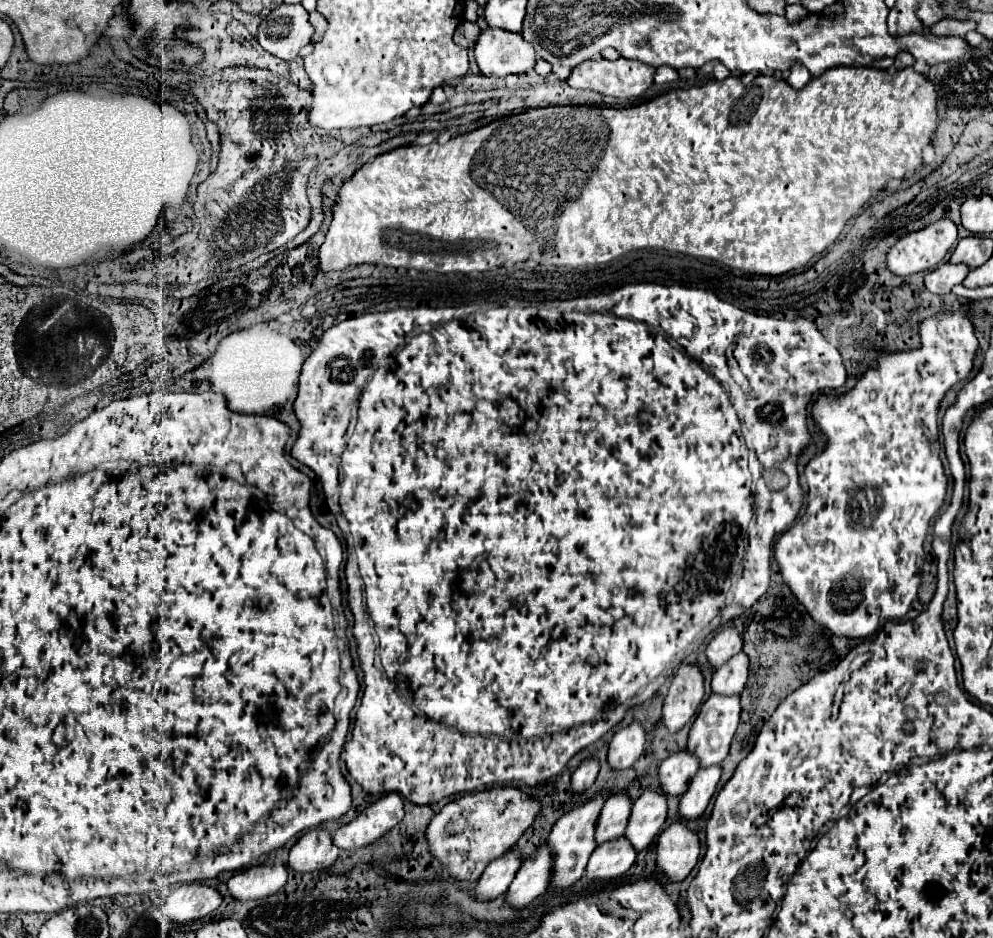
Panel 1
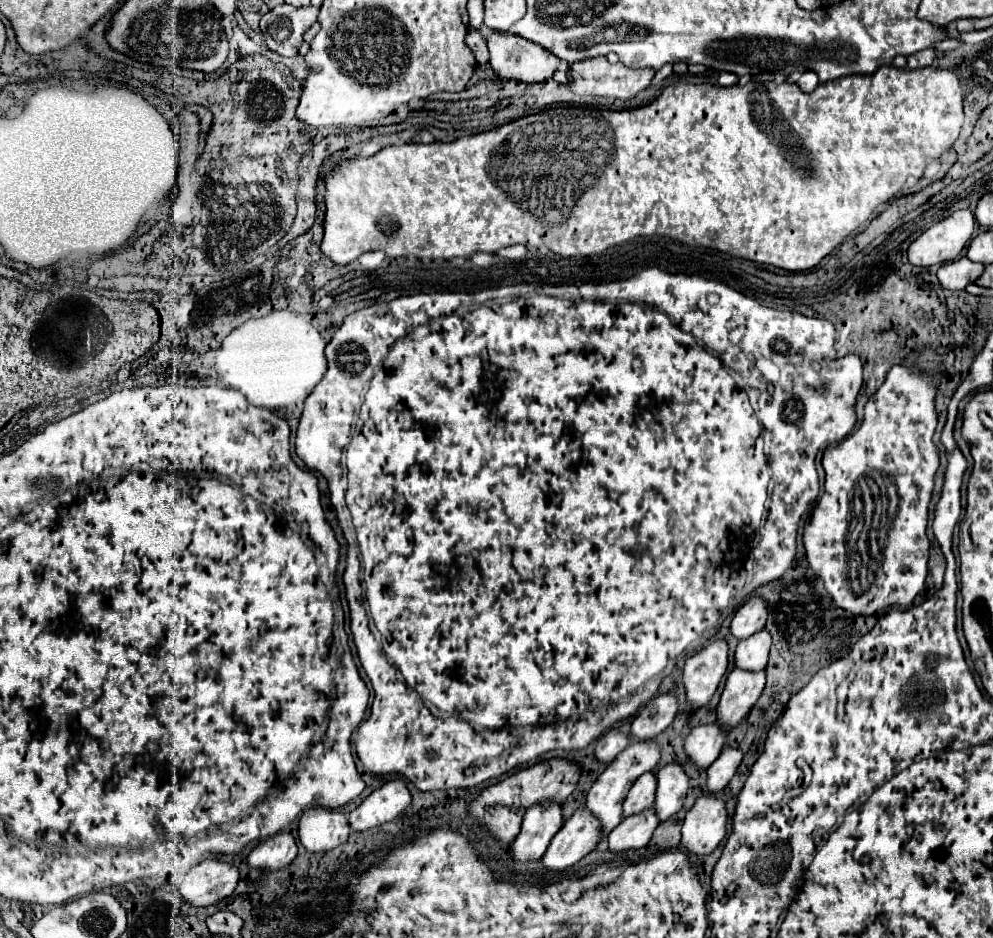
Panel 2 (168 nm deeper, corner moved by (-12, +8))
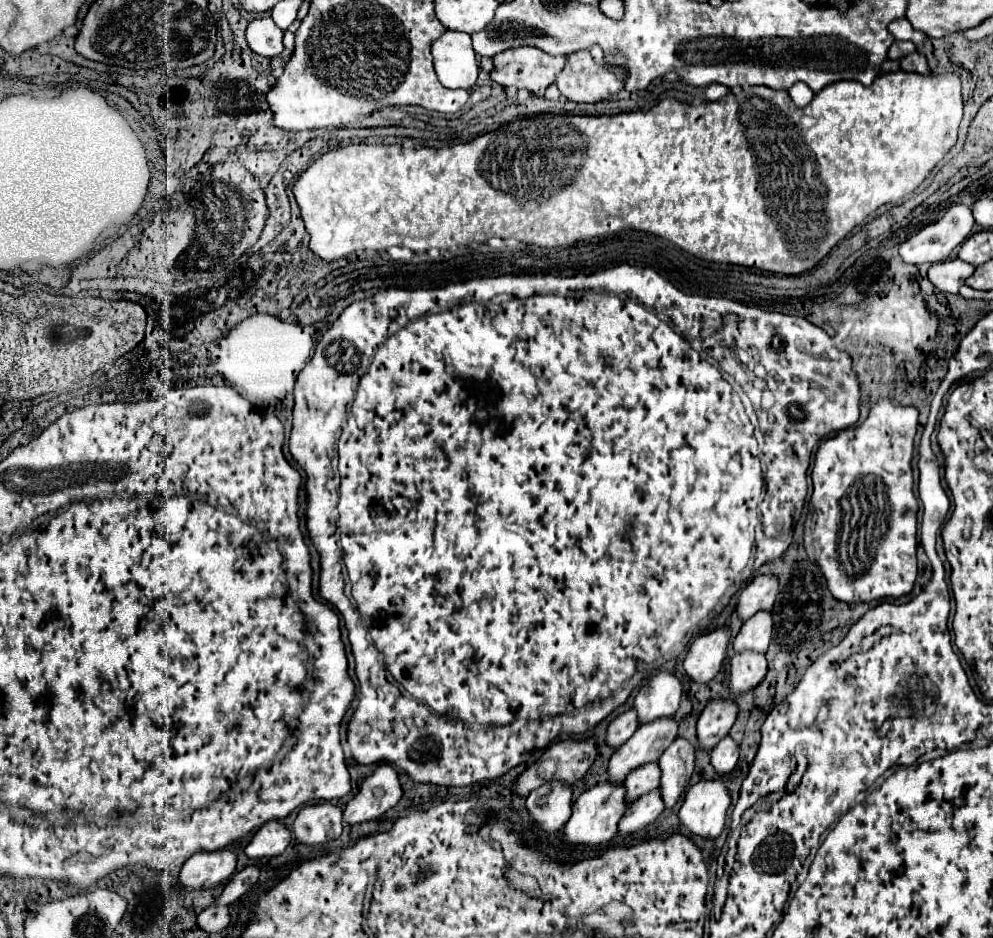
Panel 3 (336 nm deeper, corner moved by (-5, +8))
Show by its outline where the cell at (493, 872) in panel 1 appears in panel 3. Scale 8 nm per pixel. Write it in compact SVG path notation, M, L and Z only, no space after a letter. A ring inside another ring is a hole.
M561 780L547 782L527 796L527 810L547 832L557 832L571 816L573 788Z

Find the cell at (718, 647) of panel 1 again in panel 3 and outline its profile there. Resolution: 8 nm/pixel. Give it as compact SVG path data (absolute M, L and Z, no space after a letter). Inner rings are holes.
M757 574L739 596L737 614L741 620L751 618L759 610L771 610L777 598L777 574Z

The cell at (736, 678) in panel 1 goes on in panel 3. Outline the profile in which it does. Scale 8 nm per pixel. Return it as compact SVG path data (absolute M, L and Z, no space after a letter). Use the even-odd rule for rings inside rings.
M761 610L751 620L743 622L741 632L733 640L733 648L735 648L735 652L743 652L743 650L767 652L769 642L771 642L771 634L773 634L771 612Z

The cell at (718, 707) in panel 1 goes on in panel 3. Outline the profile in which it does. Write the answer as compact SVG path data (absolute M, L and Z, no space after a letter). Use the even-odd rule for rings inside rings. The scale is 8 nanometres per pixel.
M737 652L731 658L729 686L733 694L755 688L767 674L767 658L759 652Z

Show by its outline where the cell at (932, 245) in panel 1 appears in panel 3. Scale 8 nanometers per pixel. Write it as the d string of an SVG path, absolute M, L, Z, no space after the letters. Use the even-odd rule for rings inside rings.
M957 204L947 210L939 222L925 226L919 234L903 242L899 254L909 264L943 262L949 258L951 250L971 234L973 224L971 208Z

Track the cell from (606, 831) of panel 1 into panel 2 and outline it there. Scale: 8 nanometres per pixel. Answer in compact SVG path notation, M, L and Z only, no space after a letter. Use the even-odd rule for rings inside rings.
M652 772L642 774L634 786L630 788L626 800L624 800L624 812L622 816L632 816L632 814L640 814L646 808L652 808L654 804L654 792L656 792L656 776Z

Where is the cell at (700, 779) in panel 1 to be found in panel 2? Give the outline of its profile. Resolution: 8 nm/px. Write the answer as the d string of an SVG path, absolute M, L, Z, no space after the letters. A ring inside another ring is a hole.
M724 748L720 752L720 756L714 760L714 764L706 770L708 772L708 792L710 794L718 794L726 788L726 784L732 780L738 764L742 762L742 752L738 748Z

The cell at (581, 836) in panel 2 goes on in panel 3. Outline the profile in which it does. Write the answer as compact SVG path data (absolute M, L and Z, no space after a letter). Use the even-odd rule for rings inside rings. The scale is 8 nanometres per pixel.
M599 782L593 788L585 790L573 804L573 814L565 824L565 838L573 844L605 844L617 834L619 818L627 810L625 786L615 782Z

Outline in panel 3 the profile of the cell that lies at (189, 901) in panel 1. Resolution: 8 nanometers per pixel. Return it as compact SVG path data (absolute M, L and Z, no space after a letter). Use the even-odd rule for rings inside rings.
M231 850L197 852L181 868L179 880L187 890L203 890L225 884L235 872L237 856Z

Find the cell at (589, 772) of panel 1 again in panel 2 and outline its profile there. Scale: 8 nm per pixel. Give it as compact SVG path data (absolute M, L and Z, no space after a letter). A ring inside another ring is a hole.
M610 730L608 734L604 734L596 742L594 756L596 756L598 762L610 764L618 756L618 752L622 752L628 744L630 744L630 738L628 738L626 732L622 732L622 730Z

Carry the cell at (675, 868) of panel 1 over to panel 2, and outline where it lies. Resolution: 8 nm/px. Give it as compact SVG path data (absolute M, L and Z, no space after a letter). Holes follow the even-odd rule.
M702 796L682 824L682 846L696 856L710 854L726 836L726 806L714 796Z

